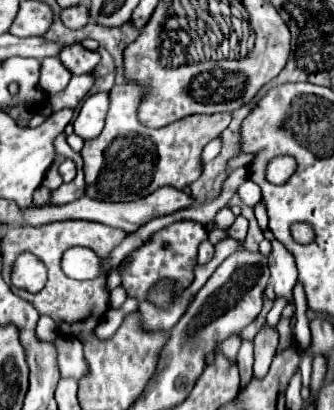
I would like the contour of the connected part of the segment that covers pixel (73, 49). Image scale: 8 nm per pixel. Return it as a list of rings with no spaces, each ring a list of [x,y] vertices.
[[[71,44],[71,46],[65,46],[61,52],[59,52],[59,58],[61,62],[75,74],[89,74],[101,60],[99,52],[91,52],[91,50],[85,50],[81,44]]]

